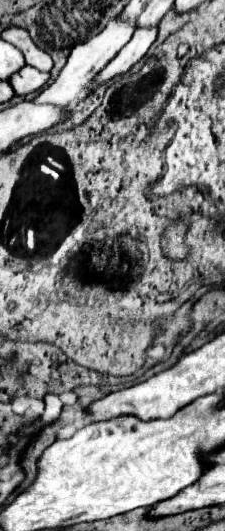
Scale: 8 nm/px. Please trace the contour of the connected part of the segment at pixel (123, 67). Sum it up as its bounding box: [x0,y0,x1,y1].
[89,28,157,94]

